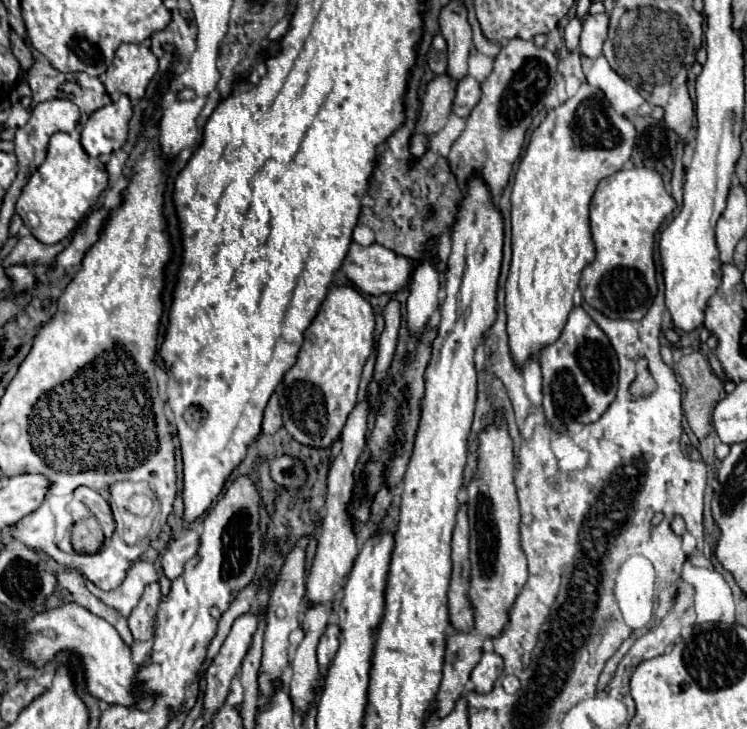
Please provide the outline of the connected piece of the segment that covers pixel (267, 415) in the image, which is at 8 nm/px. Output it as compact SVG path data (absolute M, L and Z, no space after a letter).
M272 395L268 401L268 407L264 411L264 421L262 421L262 433L272 435L282 427L282 415L280 415L280 405L278 405L278 395Z

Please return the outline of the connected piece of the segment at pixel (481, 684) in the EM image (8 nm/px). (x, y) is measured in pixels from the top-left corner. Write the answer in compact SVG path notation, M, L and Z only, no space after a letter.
M484 653L478 665L472 669L472 683L476 685L476 693L490 693L496 679L504 669L504 659L498 653Z

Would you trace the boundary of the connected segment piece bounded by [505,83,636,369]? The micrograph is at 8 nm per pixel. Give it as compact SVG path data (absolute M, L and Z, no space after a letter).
M582 83L574 97L548 111L546 119L534 129L530 137L526 155L518 165L510 197L512 265L505 285L506 330L512 357L520 369L532 353L538 353L544 345L554 343L562 333L562 327L572 309L572 295L578 287L580 273L596 255L588 221L590 199L596 191L598 181L620 171L630 159L634 139L634 123L624 115L616 113L606 95L590 83Z

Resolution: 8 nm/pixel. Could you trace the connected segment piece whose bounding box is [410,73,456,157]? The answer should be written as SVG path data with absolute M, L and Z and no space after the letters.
M440 73L428 83L426 95L422 99L420 117L416 123L416 133L410 139L410 151L414 157L420 157L426 151L428 139L444 127L450 115L454 91L456 83L448 73Z

